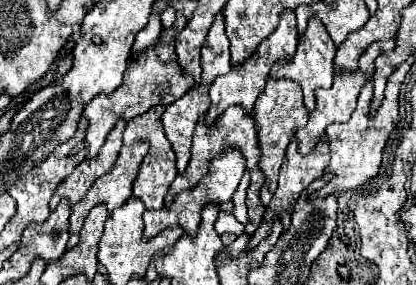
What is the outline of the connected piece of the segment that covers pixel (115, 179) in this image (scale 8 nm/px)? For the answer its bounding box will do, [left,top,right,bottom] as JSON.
[67,143,149,251]

